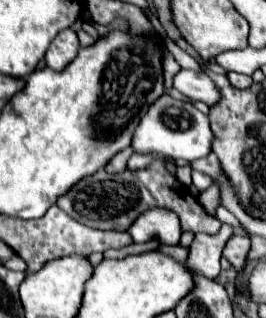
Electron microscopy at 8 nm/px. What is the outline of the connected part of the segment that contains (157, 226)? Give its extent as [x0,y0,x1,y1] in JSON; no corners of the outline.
[128,208,182,246]

